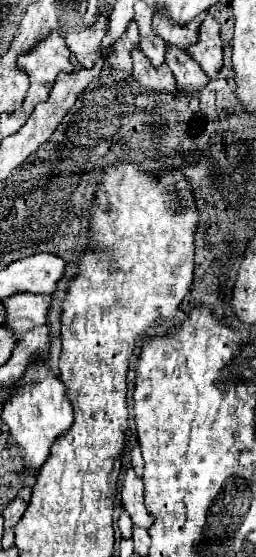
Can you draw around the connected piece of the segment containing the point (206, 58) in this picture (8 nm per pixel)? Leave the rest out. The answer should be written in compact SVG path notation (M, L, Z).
M206 16L200 24L200 42L188 48L188 54L202 66L208 78L216 76L222 66L222 44L220 44L220 24Z

